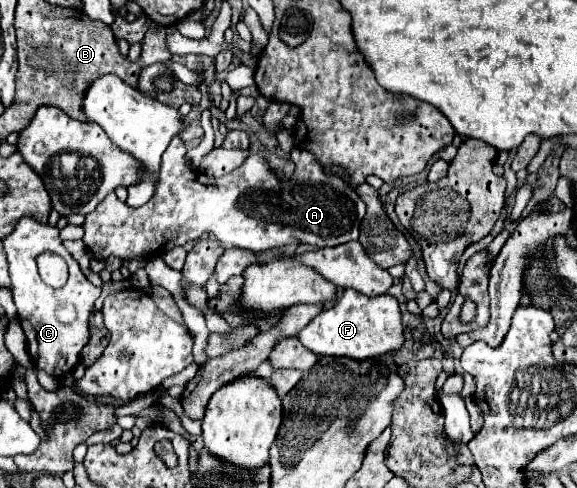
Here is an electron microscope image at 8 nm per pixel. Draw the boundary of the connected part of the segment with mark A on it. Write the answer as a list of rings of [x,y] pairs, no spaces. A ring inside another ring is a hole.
[[[174,138],[170,142],[170,146],[166,148],[166,152],[162,154],[162,166],[160,166],[160,176],[158,176],[158,192],[152,196],[152,200],[148,200],[144,206],[140,208],[130,208],[126,206],[126,202],[118,200],[116,194],[108,194],[98,206],[94,212],[90,212],[86,216],[86,228],[84,228],[84,244],[90,248],[92,254],[100,254],[102,258],[108,258],[108,256],[116,256],[120,260],[126,260],[126,258],[134,258],[134,256],[150,256],[150,254],[162,254],[174,246],[184,246],[188,242],[194,242],[198,240],[204,232],[214,232],[214,236],[224,244],[224,248],[246,248],[246,250],[252,250],[252,252],[264,252],[264,250],[272,250],[272,248],[282,248],[286,244],[310,244],[310,246],[316,246],[316,248],[332,248],[332,246],[340,246],[340,244],[346,244],[350,240],[358,240],[358,228],[360,228],[360,222],[366,214],[366,204],[362,202],[362,198],[338,176],[332,176],[328,174],[320,162],[302,162],[302,164],[296,164],[296,170],[290,178],[286,180],[280,180],[266,164],[266,160],[260,156],[260,154],[250,154],[242,166],[238,166],[234,172],[222,176],[222,178],[208,178],[206,174],[202,174],[200,170],[192,170],[186,162],[184,162],[184,154],[186,154],[186,148],[184,148],[184,142],[180,138]]]

